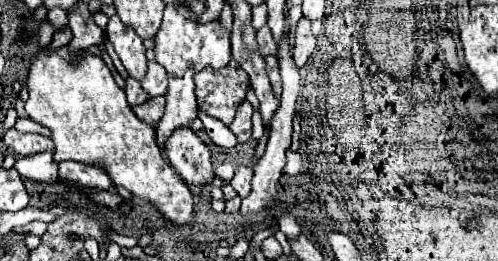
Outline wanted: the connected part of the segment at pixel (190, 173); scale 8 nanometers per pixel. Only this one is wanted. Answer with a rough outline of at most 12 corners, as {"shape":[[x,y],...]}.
{"shape":[[190,128],[166,156],[190,186],[216,178],[208,146]]}

